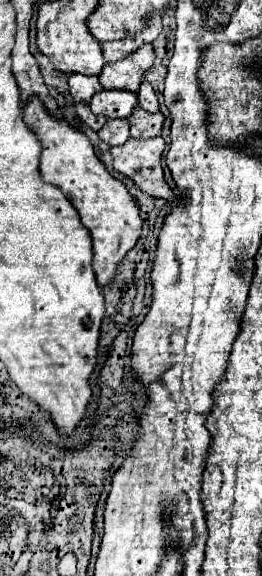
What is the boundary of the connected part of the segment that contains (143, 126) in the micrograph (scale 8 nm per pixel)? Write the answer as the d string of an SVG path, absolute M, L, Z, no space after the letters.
M136 107L128 119L130 123L130 135L136 139L150 139L150 137L158 137L162 123L164 123L164 115L158 113L148 113L140 107Z

